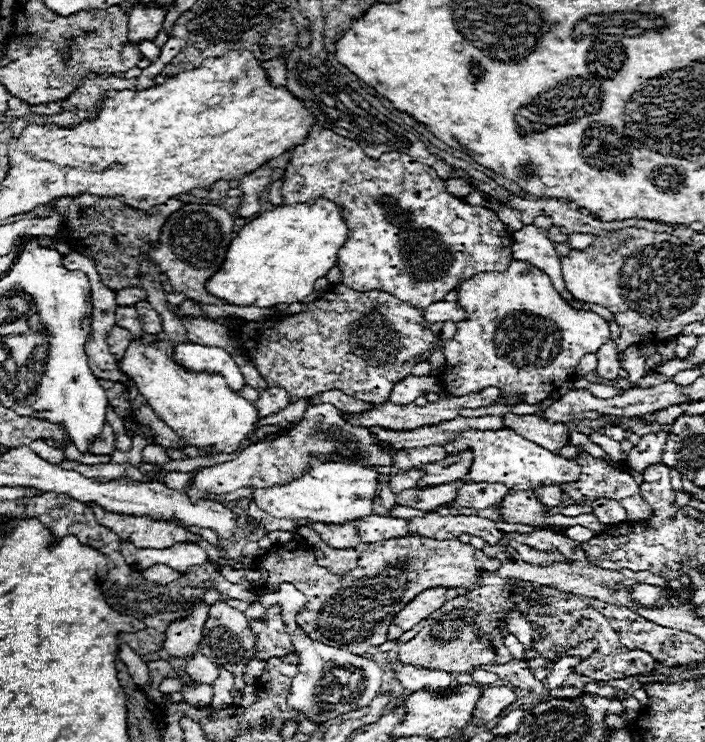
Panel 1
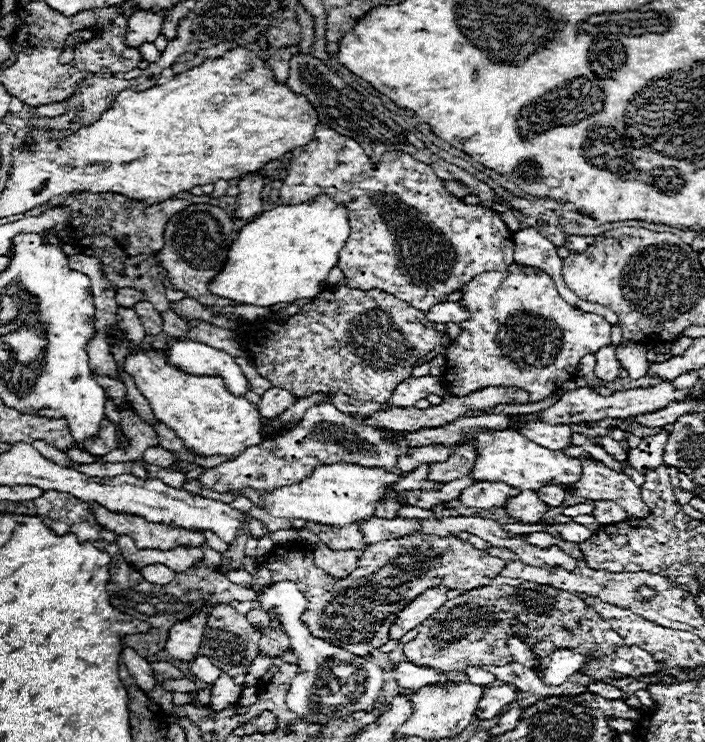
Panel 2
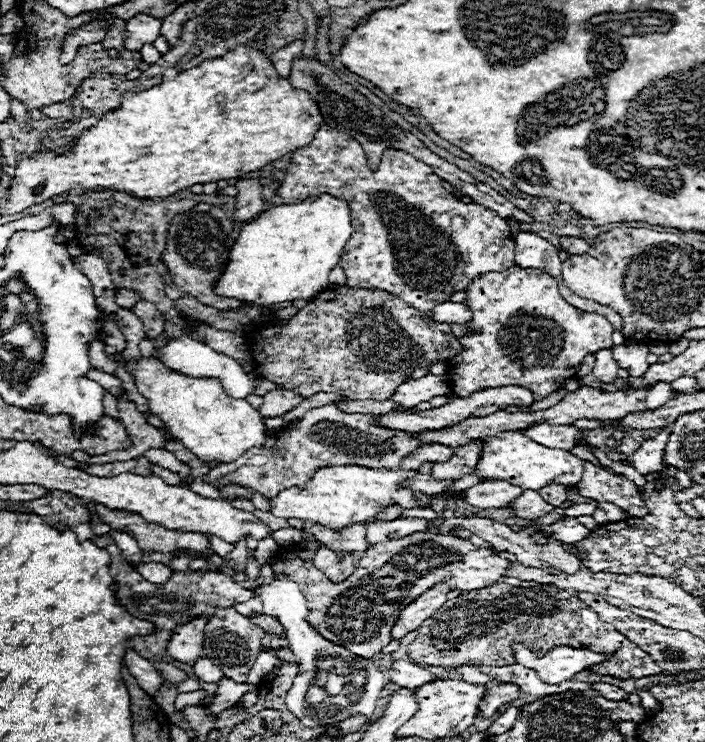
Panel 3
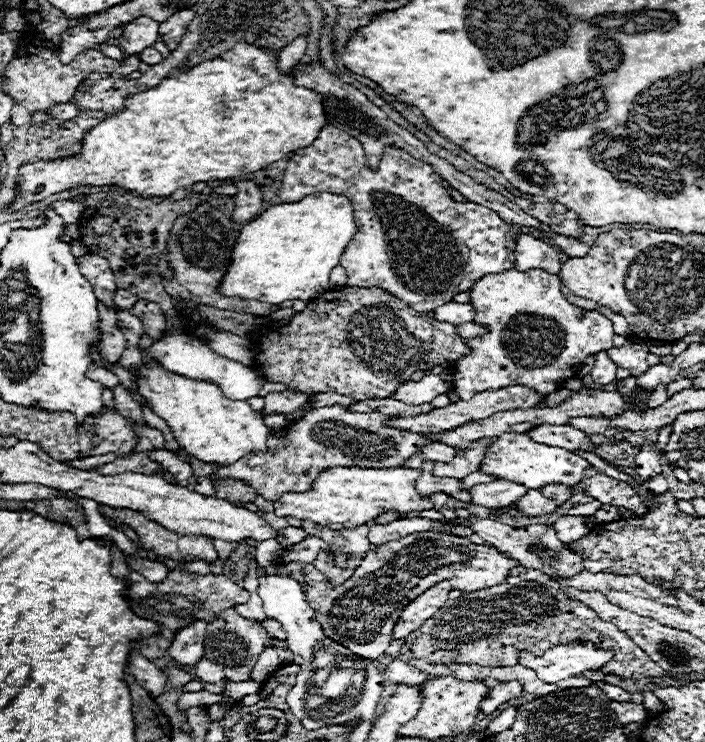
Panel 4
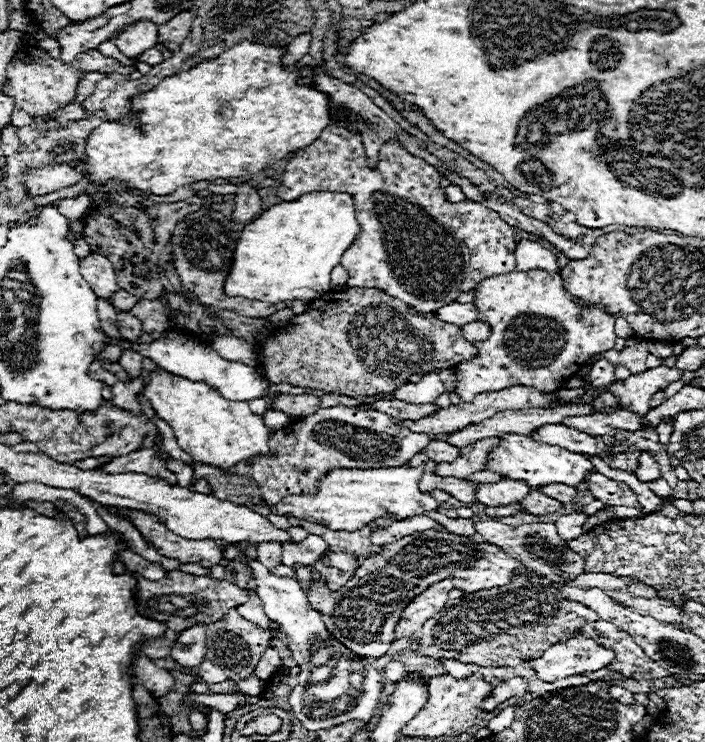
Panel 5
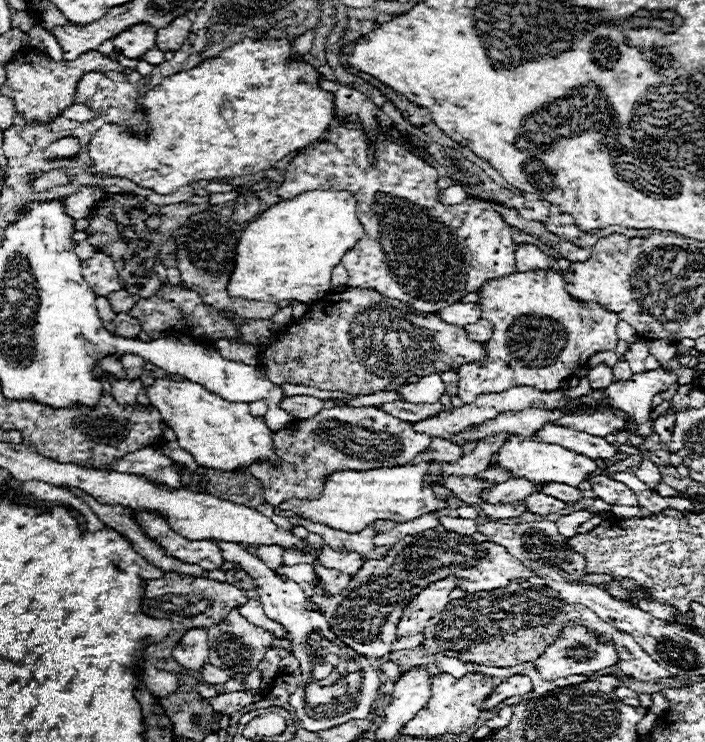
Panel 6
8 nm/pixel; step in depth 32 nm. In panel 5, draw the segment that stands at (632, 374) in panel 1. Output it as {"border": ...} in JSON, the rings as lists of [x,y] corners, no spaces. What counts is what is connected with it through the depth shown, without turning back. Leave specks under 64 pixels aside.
{"border":[[[634,340],[634,342],[628,342],[626,344],[626,350],[622,352],[616,352],[616,350],[608,350],[608,352],[602,352],[598,356],[592,356],[592,364],[598,362],[600,356],[604,356],[610,364],[626,364],[630,368],[632,374],[638,374],[638,372],[644,372],[646,370],[646,356],[648,356],[648,344],[644,340]]]}

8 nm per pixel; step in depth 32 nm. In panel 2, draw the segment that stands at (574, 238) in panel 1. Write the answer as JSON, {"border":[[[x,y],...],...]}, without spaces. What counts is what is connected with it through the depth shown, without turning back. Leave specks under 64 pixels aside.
{"border":[[[568,236],[568,238],[564,240],[564,246],[566,246],[570,252],[584,252],[592,242],[594,242],[592,236]]]}

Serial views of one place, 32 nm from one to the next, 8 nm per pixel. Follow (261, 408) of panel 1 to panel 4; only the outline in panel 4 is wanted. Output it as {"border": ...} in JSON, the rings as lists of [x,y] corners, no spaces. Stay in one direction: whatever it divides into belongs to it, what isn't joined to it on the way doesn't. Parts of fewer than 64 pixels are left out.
{"border":[[[270,392],[270,394],[264,396],[264,400],[266,400],[266,406],[264,406],[262,414],[264,412],[284,412],[284,414],[290,414],[290,412],[302,410],[312,400],[312,396],[294,394],[294,392]]]}

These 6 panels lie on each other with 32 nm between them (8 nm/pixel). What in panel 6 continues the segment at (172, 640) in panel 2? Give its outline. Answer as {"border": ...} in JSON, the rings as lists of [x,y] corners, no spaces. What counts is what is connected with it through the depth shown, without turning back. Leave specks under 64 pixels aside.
{"border":[[[204,628],[188,630],[182,640],[172,650],[172,658],[194,672],[200,672],[202,666],[208,662],[208,638]]]}

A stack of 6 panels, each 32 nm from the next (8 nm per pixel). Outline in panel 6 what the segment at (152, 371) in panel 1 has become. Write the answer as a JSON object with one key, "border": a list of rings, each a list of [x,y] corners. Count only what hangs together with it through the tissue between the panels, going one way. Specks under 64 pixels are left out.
{"border":[[[166,376],[154,380],[154,384],[148,388],[148,398],[150,404],[158,408],[166,424],[174,430],[178,444],[204,468],[234,472],[238,468],[248,468],[258,460],[280,460],[272,446],[274,432],[266,426],[264,418],[250,414],[248,404],[228,402],[218,394],[208,392],[202,384],[194,384],[190,380],[176,382],[168,380]]]}

